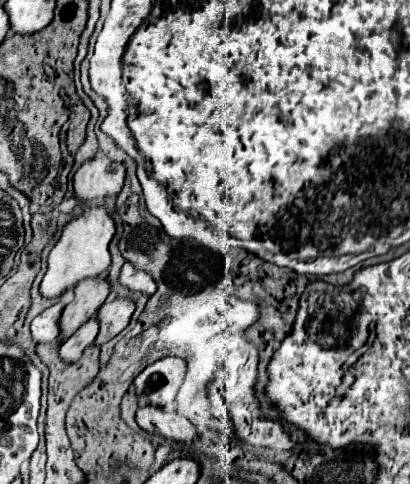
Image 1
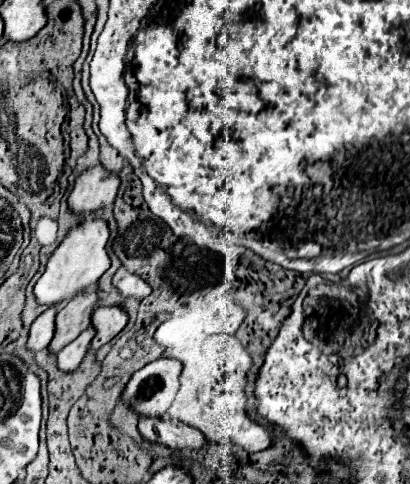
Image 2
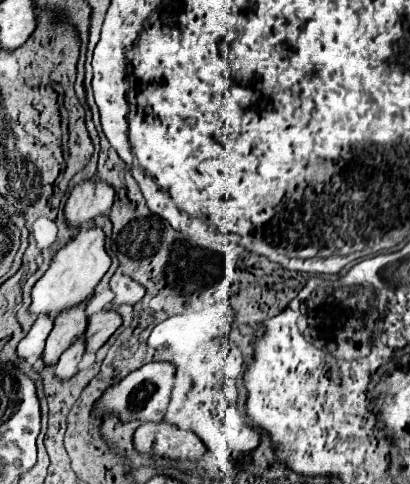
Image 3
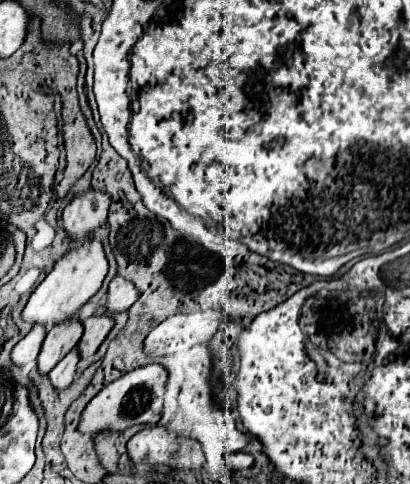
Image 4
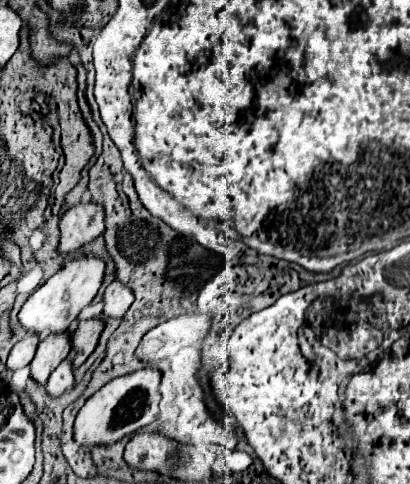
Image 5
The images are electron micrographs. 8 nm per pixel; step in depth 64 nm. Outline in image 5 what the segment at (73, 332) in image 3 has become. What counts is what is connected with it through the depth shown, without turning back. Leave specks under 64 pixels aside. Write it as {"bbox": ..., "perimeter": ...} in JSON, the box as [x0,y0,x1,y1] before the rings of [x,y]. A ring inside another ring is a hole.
{"bbox":[30,330,72,384],"perimeter":[[[70,330],[46,336],[38,344],[38,352],[36,352],[36,356],[34,356],[32,364],[30,364],[34,380],[38,384],[46,384],[52,368],[56,368],[56,364],[60,364],[60,360],[64,360],[70,354],[70,350],[72,350]]]}

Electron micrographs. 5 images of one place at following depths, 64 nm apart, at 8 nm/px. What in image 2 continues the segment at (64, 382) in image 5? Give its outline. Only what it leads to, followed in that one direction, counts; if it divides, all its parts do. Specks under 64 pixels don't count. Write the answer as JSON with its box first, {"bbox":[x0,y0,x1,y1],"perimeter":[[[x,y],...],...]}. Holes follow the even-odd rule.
{"bbox":[58,326,96,372],"perimeter":[[[88,326],[78,338],[74,338],[70,344],[66,344],[58,352],[58,364],[60,364],[60,368],[64,368],[64,372],[72,372],[72,368],[78,368],[86,350],[90,348],[90,342],[92,342],[94,334],[96,334],[94,326]]]}

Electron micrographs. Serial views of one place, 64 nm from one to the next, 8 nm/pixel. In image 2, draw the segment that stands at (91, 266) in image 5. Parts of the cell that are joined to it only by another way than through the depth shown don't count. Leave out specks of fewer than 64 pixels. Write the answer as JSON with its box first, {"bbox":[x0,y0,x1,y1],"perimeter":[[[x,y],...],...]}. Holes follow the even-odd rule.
{"bbox":[34,218,110,306],"perimeter":[[[86,218],[84,222],[74,226],[60,242],[60,246],[52,252],[46,264],[46,272],[36,282],[34,286],[36,300],[46,306],[52,304],[64,306],[66,300],[70,300],[76,292],[80,292],[80,288],[92,288],[92,284],[96,284],[98,278],[110,268],[110,256],[106,252],[108,238],[110,238],[110,228],[102,218]]]}

